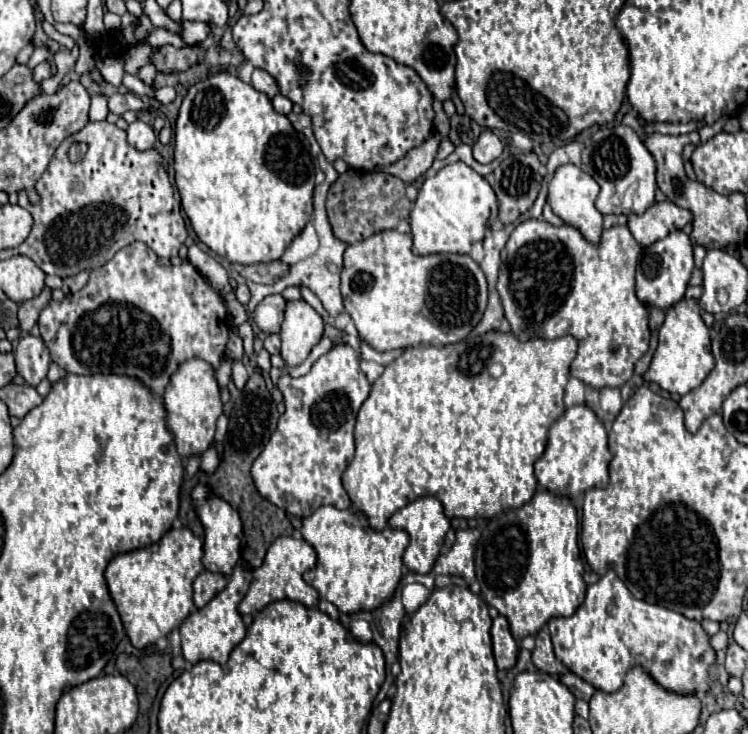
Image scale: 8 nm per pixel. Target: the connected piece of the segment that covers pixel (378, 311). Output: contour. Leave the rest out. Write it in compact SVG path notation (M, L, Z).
M389 229L389 231L379 231L355 245L349 245L345 249L345 255L343 255L343 271L341 271L341 295L343 295L343 305L345 305L345 311L351 315L357 331L359 331L359 337L369 343L373 349L377 351L391 351L391 349L405 349L405 347L415 347L415 345L435 345L435 347L441 347L441 345L451 345L451 343L457 343L461 339L465 339L469 335L469 331L481 321L483 313L485 313L485 307L487 307L487 281L485 281L485 275L481 271L481 267L469 257L469 255L453 255L453 253L433 253L433 255L415 255L411 251L411 245L413 245L413 239L411 235L407 233L399 233L395 229Z

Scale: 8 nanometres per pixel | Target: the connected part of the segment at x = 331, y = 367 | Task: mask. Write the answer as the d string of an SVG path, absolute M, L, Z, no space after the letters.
M333 345L329 353L321 355L311 371L299 379L283 375L277 383L283 393L285 413L279 417L277 431L271 435L269 443L261 451L261 455L253 461L251 475L257 491L269 499L273 505L285 509L289 515L309 517L321 505L333 505L337 509L349 509L351 499L341 485L341 475L347 465L353 461L355 445L353 445L353 427L357 419L359 405L367 399L371 385L363 371L359 371L359 357L351 345Z

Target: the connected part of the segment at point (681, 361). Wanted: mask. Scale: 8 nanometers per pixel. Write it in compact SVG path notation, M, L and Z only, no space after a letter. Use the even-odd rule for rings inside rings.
M681 299L671 309L665 311L665 321L659 327L659 343L653 353L651 367L643 375L645 381L657 383L669 393L685 395L691 389L699 387L707 373L713 369L715 359L711 353L709 327L701 319L701 307L697 299Z

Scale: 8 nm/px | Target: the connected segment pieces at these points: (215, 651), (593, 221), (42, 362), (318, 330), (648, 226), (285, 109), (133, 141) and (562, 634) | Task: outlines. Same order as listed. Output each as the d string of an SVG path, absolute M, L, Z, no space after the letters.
M239 561L237 567L233 569L229 583L223 591L219 591L205 607L201 609L193 609L187 619L183 621L179 633L181 633L181 649L183 649L183 657L189 663L199 663L203 659L211 659L215 663L227 663L229 653L233 651L233 647L237 643L243 641L245 637L245 623L237 611L239 601L245 597L249 583L253 579L253 571L245 565L245 561Z
M561 165L555 171L553 179L549 181L547 203L551 205L555 215L559 215L565 223L573 225L575 229L579 229L587 241L597 245L599 239L601 239L601 231L603 231L603 215L595 209L597 195L599 195L599 185L597 185L597 181L591 175L583 173L575 165Z
M35 335L21 337L15 351L15 363L19 375L23 375L23 379L31 387L35 387L41 379L47 377L47 369L51 365L51 357L45 341Z
M287 301L285 321L281 325L281 357L285 367L297 367L305 361L311 347L319 343L323 335L321 315L301 301Z
M659 201L643 215L627 215L627 229L641 247L647 247L669 235L673 229L683 229L691 221L693 217L687 209L679 209L669 201Z
M275 95L275 97L271 99L271 105L273 105L273 109L275 109L277 113L283 113L283 115L291 113L291 107L293 107L293 103L291 103L287 97L283 97L283 95Z
M137 119L129 125L127 129L127 137L129 137L129 145L137 147L139 151L145 151L145 149L151 149L157 141L155 133L153 133L153 127L143 121L143 119Z
M609 569L595 585L587 587L587 597L583 605L571 617L551 619L549 631L557 659L561 659L561 663L571 673L575 673L577 677L581 677L583 681L587 681L603 693L617 691L623 685L625 675L631 667L643 667L659 687L671 693L699 695L701 691L709 691L711 687L709 667L715 663L717 655L701 623L691 621L671 609L663 609L661 605L651 605L631 597L629 589L623 585L623 581L615 575L613 569Z

